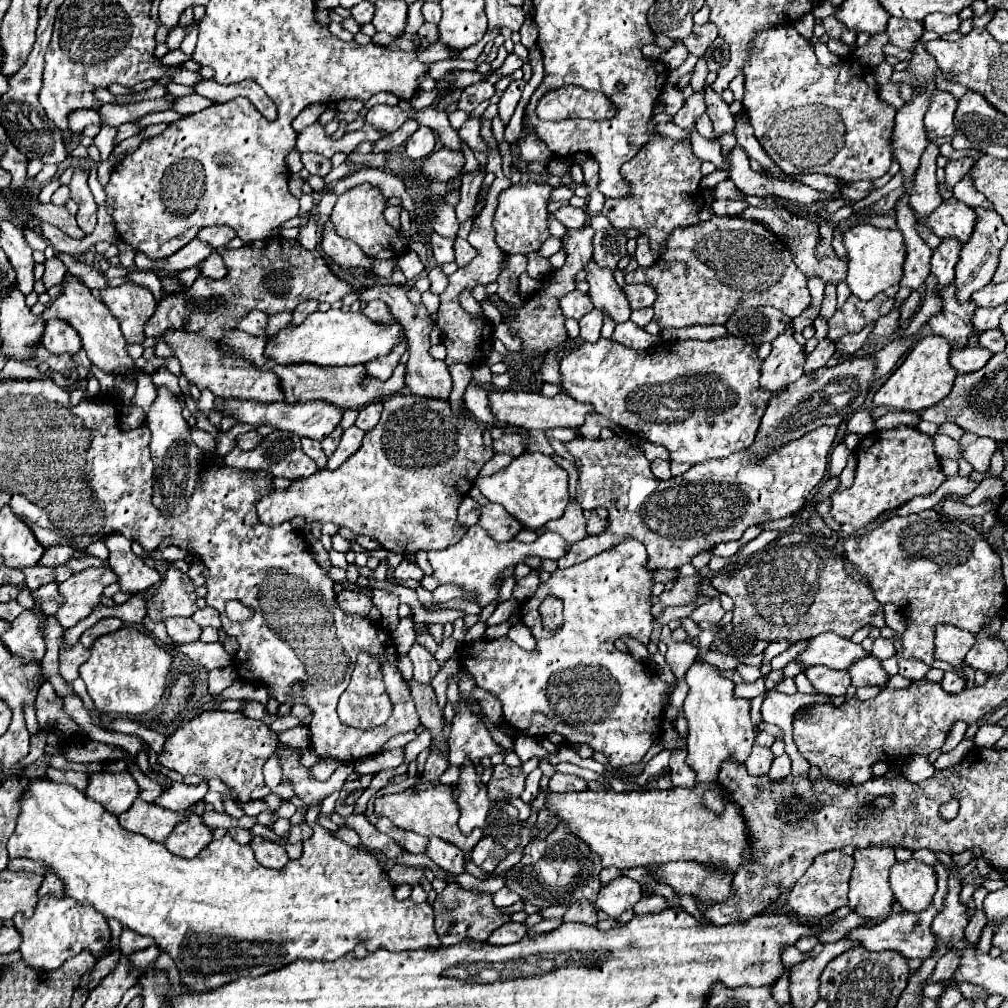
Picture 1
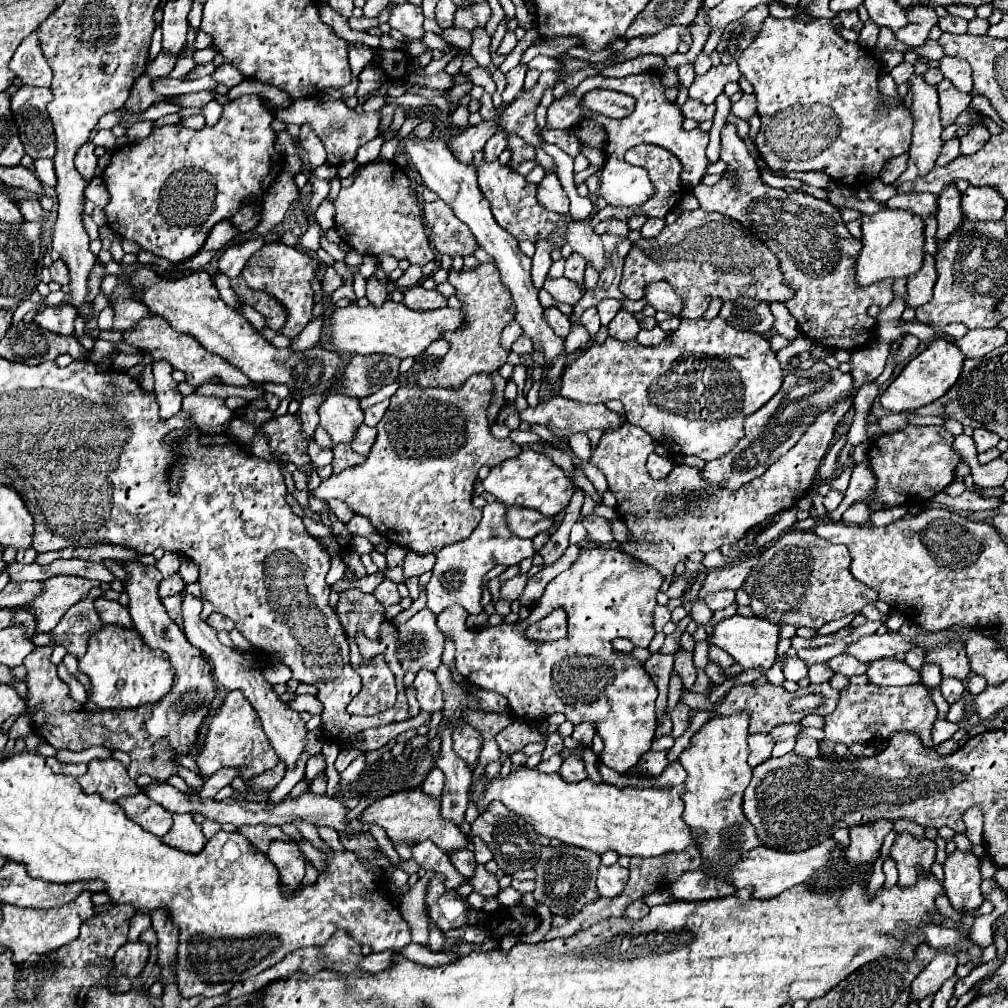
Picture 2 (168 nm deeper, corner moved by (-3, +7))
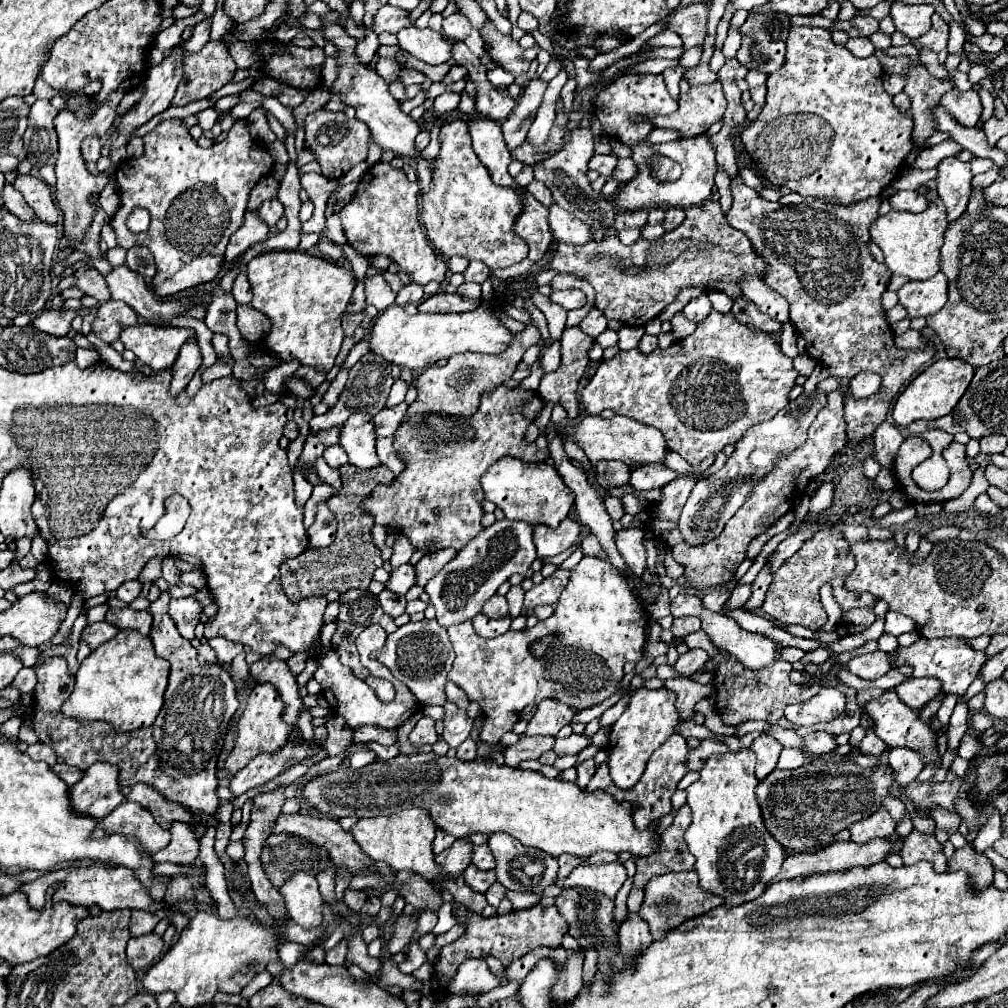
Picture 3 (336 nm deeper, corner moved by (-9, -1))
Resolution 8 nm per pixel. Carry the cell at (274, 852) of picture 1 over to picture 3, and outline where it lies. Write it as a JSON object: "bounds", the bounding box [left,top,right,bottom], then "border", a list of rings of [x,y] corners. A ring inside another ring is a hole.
{"bounds":[279,871,323,929],"border":[[[297,871],[283,883],[283,887],[279,887],[279,893],[283,895],[285,907],[297,925],[311,929],[321,923],[323,897],[319,893],[317,879],[311,873]]]}

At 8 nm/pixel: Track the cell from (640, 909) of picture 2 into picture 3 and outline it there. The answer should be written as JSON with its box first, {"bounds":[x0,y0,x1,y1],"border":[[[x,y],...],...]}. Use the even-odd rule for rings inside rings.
{"bounds":[619,913,651,957],"border":[[[629,913],[627,919],[621,923],[619,927],[619,947],[623,957],[635,955],[635,951],[639,951],[639,947],[647,947],[647,943],[651,943],[651,931],[647,921],[641,919],[639,913]]]}

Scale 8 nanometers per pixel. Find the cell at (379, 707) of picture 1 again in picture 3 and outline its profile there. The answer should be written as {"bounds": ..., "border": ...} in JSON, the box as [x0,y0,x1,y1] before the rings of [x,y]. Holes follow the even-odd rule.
{"bounds":[331,589,397,703],"border":[[[355,589],[355,591],[347,591],[347,593],[343,593],[341,597],[339,597],[339,601],[341,601],[341,613],[339,613],[339,627],[337,627],[337,631],[335,631],[335,635],[333,635],[333,639],[331,639],[331,645],[335,647],[335,651],[339,653],[339,659],[341,659],[341,663],[343,665],[347,665],[359,679],[363,679],[369,687],[373,687],[373,691],[375,691],[375,695],[379,697],[379,701],[383,701],[383,703],[389,703],[389,701],[393,701],[395,699],[395,687],[393,687],[393,683],[391,681],[379,681],[379,679],[375,679],[361,663],[359,663],[359,653],[355,653],[355,637],[367,627],[367,625],[371,625],[371,623],[379,623],[379,625],[383,625],[383,629],[387,631],[387,633],[393,633],[395,629],[397,629],[397,625],[395,625],[395,621],[393,621],[393,617],[389,617],[389,615],[385,615],[383,613],[383,609],[379,607],[379,601],[377,601],[377,597],[373,595],[373,593],[369,593],[369,591],[359,591],[359,589]]]}

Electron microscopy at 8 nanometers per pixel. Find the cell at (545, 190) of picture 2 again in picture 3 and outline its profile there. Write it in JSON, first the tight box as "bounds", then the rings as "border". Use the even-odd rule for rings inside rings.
{"bounds":[527,181,555,207],"border":[[[533,181],[533,183],[531,183],[527,189],[531,191],[531,195],[535,195],[535,199],[537,199],[541,205],[545,205],[545,207],[551,207],[551,205],[555,205],[551,191],[549,191],[549,189],[547,189],[543,183],[539,183],[539,181]]]}

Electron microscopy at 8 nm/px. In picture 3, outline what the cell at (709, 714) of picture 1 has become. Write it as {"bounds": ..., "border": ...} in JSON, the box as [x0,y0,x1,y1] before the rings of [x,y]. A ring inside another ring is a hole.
{"bounds":[685,749,783,907],"border":[[[741,749],[737,753],[711,755],[699,771],[699,781],[687,787],[687,805],[691,807],[693,821],[685,831],[685,841],[695,855],[695,869],[701,887],[709,893],[721,895],[725,905],[735,907],[759,897],[767,883],[781,871],[783,847],[767,833],[755,787],[755,753]]]}

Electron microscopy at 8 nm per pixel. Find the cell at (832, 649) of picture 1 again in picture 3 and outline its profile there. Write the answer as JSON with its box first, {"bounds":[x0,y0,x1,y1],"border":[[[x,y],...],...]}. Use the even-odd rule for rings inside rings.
{"bounds":[889,637,987,697],"border":[[[921,637],[913,645],[897,647],[889,655],[891,655],[891,665],[893,667],[913,665],[915,677],[935,677],[935,679],[941,681],[945,693],[955,693],[959,697],[967,691],[967,687],[973,683],[975,675],[979,673],[979,669],[987,661],[983,651],[971,649],[963,639],[957,639],[957,637],[943,637],[943,639],[925,639],[925,637]]]}

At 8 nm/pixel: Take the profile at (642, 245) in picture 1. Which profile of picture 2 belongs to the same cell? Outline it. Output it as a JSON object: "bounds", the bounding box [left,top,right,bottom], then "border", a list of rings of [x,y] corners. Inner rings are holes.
{"bounds":[641,217,665,239],"border":[[[649,217],[647,223],[641,227],[641,235],[643,235],[645,239],[649,239],[649,237],[653,237],[653,235],[659,235],[663,227],[665,227],[665,219],[661,219],[661,217]]]}

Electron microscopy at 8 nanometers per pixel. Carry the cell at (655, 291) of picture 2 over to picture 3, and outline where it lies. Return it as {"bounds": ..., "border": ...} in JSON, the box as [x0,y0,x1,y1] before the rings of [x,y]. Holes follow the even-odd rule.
{"bounds":[681,295,711,323],"border":[[[699,295],[699,297],[691,299],[691,301],[681,309],[681,313],[683,313],[687,319],[695,321],[695,323],[699,323],[701,319],[705,319],[705,317],[709,315],[709,311],[711,311],[711,301],[709,301],[707,295]]]}

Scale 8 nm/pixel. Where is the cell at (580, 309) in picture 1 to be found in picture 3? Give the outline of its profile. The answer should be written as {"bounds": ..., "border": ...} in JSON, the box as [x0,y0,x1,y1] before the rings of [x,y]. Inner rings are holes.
{"bounds":[549,289,587,311],"border":[[[565,289],[565,291],[553,291],[549,295],[549,299],[553,303],[559,303],[563,309],[571,311],[571,309],[581,309],[587,299],[585,299],[585,293],[581,289]]]}

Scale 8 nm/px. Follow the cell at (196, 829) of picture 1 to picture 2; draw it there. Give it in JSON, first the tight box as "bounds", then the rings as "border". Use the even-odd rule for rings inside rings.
{"bounds":[161,815,205,853],"border":[[[173,815],[173,827],[165,837],[161,837],[161,843],[181,849],[185,853],[199,853],[205,845],[205,835],[201,827],[193,821],[191,815]]]}

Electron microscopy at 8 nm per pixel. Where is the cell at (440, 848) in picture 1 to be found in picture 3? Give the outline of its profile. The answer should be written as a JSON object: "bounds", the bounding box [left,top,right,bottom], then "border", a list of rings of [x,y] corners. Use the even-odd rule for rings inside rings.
{"bounds":[463,865,495,893],"border":[[[469,865],[463,871],[463,877],[465,877],[467,885],[479,893],[485,893],[495,883],[495,871],[479,871],[475,865]]]}

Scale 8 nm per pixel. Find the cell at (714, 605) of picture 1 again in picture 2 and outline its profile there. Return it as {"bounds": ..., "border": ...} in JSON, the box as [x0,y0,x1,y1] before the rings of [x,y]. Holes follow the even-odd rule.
{"bounds":[705,589,735,611],"border":[[[727,589],[715,591],[715,593],[707,593],[707,597],[705,597],[705,603],[707,603],[707,607],[709,607],[711,611],[725,609],[725,607],[729,607],[733,601],[735,601],[735,591],[727,591]]]}

